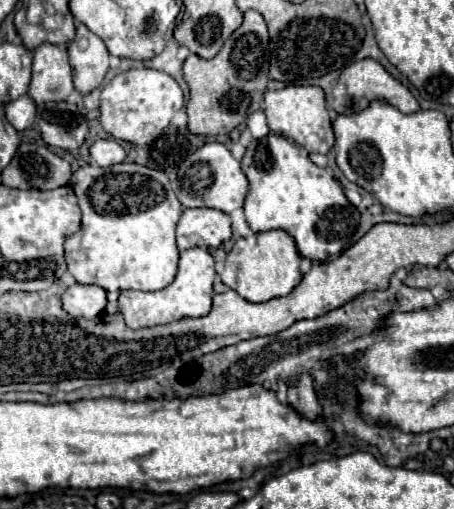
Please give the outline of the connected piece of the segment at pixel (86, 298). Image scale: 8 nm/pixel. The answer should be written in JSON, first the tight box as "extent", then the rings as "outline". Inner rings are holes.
{"extent":[63,283,105,319],"outline":[[[73,283],[63,295],[63,309],[73,317],[93,319],[105,309],[105,305],[105,291],[97,285]]]}

